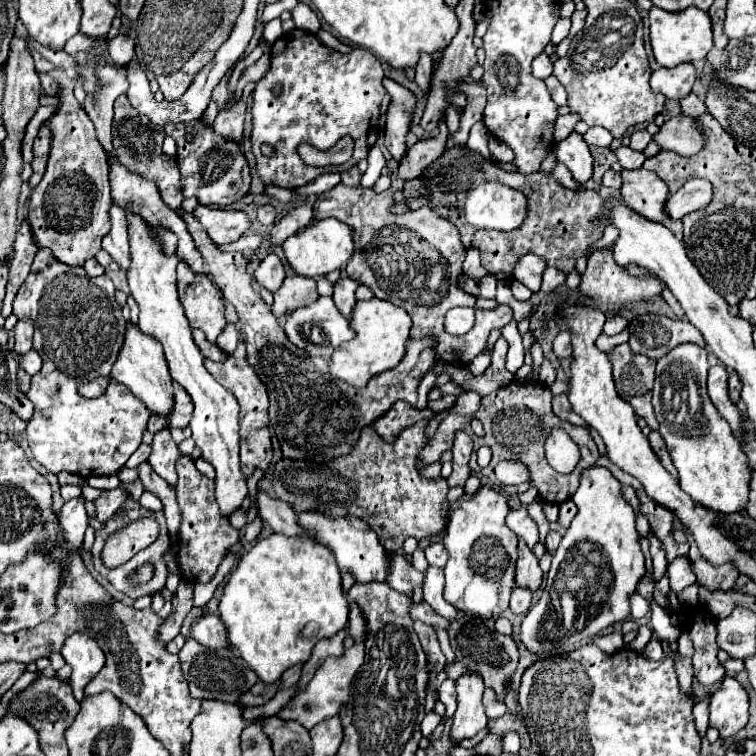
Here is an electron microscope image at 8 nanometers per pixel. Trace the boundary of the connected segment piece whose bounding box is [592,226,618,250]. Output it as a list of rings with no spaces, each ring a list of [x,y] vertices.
[[[608,226],[605,228],[602,238],[592,246],[592,250],[598,250],[607,247],[618,237],[618,230],[614,226]]]

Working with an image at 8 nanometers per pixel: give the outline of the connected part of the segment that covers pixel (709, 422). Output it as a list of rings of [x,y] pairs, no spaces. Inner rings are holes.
[[[686,342],[676,346],[656,362],[656,382],[652,388],[652,404],[660,422],[660,434],[666,440],[668,452],[680,476],[680,488],[692,500],[716,512],[738,512],[746,508],[748,484],[752,470],[746,454],[736,444],[728,422],[716,412],[706,392],[708,350]]]

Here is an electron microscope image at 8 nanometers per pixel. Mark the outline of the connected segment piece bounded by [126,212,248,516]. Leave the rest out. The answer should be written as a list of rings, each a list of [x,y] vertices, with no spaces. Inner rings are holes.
[[[128,212],[128,232],[130,232],[130,254],[132,262],[128,268],[128,286],[130,294],[140,306],[140,320],[138,326],[144,334],[150,334],[156,338],[162,348],[168,362],[168,368],[172,372],[172,378],[186,388],[186,392],[192,396],[194,402],[194,416],[190,422],[192,438],[196,442],[196,448],[200,448],[202,458],[210,462],[216,468],[216,502],[220,506],[222,516],[234,514],[244,498],[248,496],[246,476],[240,470],[240,458],[238,458],[238,400],[230,390],[226,390],[222,384],[218,384],[212,374],[204,368],[204,356],[196,348],[192,340],[192,328],[188,324],[188,318],[184,316],[184,308],[178,300],[176,292],[176,264],[178,256],[162,256],[160,240],[154,238],[150,232],[146,220],[140,214]]]

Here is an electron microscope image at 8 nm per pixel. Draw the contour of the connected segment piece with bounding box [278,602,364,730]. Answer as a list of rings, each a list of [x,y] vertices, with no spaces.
[[[350,602],[350,620],[348,620],[348,628],[350,628],[350,634],[356,636],[356,644],[354,648],[346,650],[344,656],[340,656],[340,660],[326,660],[318,672],[314,674],[314,678],[310,680],[308,688],[304,692],[300,692],[278,716],[280,718],[292,718],[292,720],[298,720],[300,724],[304,724],[308,730],[312,726],[316,726],[320,720],[326,720],[326,718],[332,718],[338,714],[340,710],[340,704],[346,704],[348,702],[348,690],[350,690],[350,682],[356,674],[356,670],[360,668],[362,664],[362,656],[364,656],[364,620],[360,620],[360,608],[356,608],[356,604]]]

